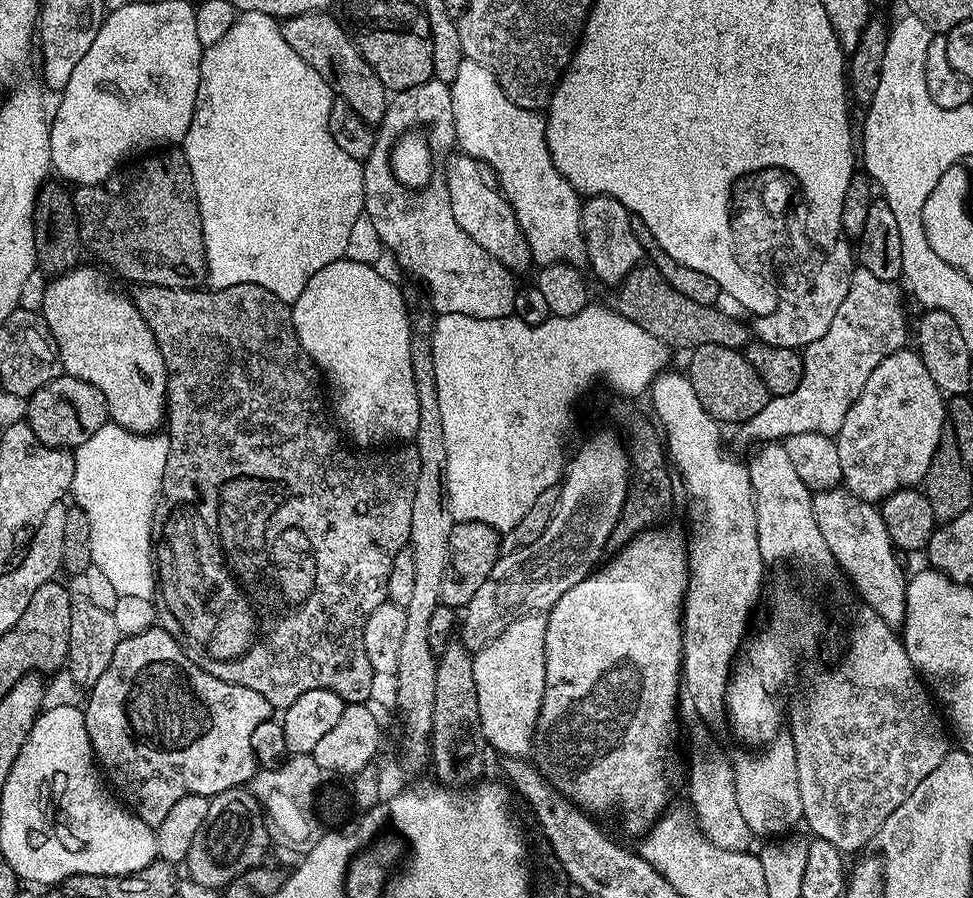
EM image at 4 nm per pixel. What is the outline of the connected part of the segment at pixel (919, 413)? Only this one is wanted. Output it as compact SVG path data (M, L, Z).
M905 346L897 352L881 356L870 378L866 378L862 394L856 396L840 431L834 436L838 462L842 462L843 487L853 492L859 500L879 502L890 490L919 485L930 470L934 450L940 445L946 432L945 403L940 387L934 382L934 378L930 378L930 370L926 370L919 352Z

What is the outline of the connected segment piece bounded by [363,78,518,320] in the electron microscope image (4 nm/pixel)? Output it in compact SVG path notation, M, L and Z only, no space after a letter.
M430 79L422 82L422 86L414 86L410 90L402 90L395 93L388 101L388 109L384 111L384 119L378 128L376 145L374 150L363 161L364 165L364 211L370 222L378 230L383 247L396 255L396 260L408 272L413 272L418 279L424 280L428 287L428 300L431 311L436 314L466 314L470 318L486 318L487 320L507 320L513 315L514 294L518 287L517 281L512 281L513 273L493 258L458 222L454 222L454 210L450 210L450 190L448 189L448 177L445 174L434 174L427 177L425 186L421 192L404 192L401 177L396 176L396 170L392 164L394 155L394 136L402 130L404 120L417 120L422 122L427 116L439 117L439 112L451 113L452 89L443 84L441 80Z

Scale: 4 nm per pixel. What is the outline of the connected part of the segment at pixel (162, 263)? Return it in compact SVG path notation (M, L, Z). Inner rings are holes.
M160 150L137 160L140 161L129 172L117 170L100 184L86 184L75 189L81 241L87 251L89 248L97 252L109 264L107 267L113 273L116 271L128 280L136 280L132 282L137 285L153 284L167 288L196 288L203 285L208 270L204 257L204 235L196 192L192 189L194 178L183 151Z

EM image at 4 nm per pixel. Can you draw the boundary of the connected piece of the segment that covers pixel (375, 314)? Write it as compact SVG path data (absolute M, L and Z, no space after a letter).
M347 258L330 262L330 266L324 266L322 270L318 270L318 274L314 274L314 278L310 278L310 282L306 282L306 290L302 290L300 297L290 305L292 325L296 331L298 342L304 353L312 359L313 364L322 373L327 387L328 384L332 387L332 396L336 399L336 416L344 423L345 430L352 435L353 442L351 441L351 443L356 446L384 444L391 436L412 438L415 437L418 430L418 390L414 386L414 366L412 365L412 338L414 335L412 320L410 319L410 312L408 316L408 308L404 305L404 296L400 293L399 286L391 284L378 269L380 268L371 264L363 264Z

